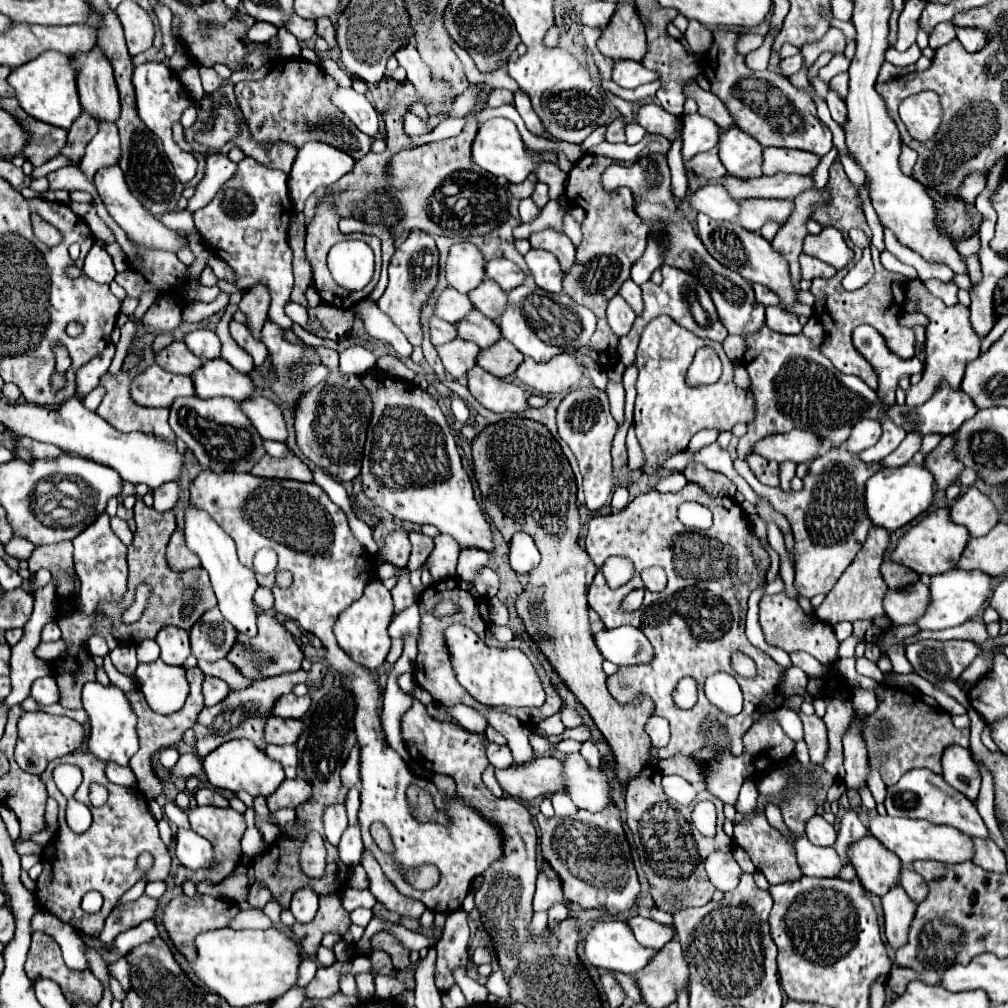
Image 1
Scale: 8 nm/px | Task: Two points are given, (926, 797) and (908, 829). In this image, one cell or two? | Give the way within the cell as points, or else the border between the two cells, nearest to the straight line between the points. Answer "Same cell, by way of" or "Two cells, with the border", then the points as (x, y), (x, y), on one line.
Two cells, with the border (888, 815), (927, 820), (932, 822), (932, 824), (955, 826), (958, 830), (973, 837)

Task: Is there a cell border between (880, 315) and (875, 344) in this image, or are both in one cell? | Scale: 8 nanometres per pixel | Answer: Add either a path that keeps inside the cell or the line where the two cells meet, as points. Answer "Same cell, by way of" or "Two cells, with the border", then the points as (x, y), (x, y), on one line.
Two cells, with the border (859, 326), (873, 326), (886, 339), (886, 344), (888, 345), (888, 348), (891, 350), (891, 353), (893, 353)

